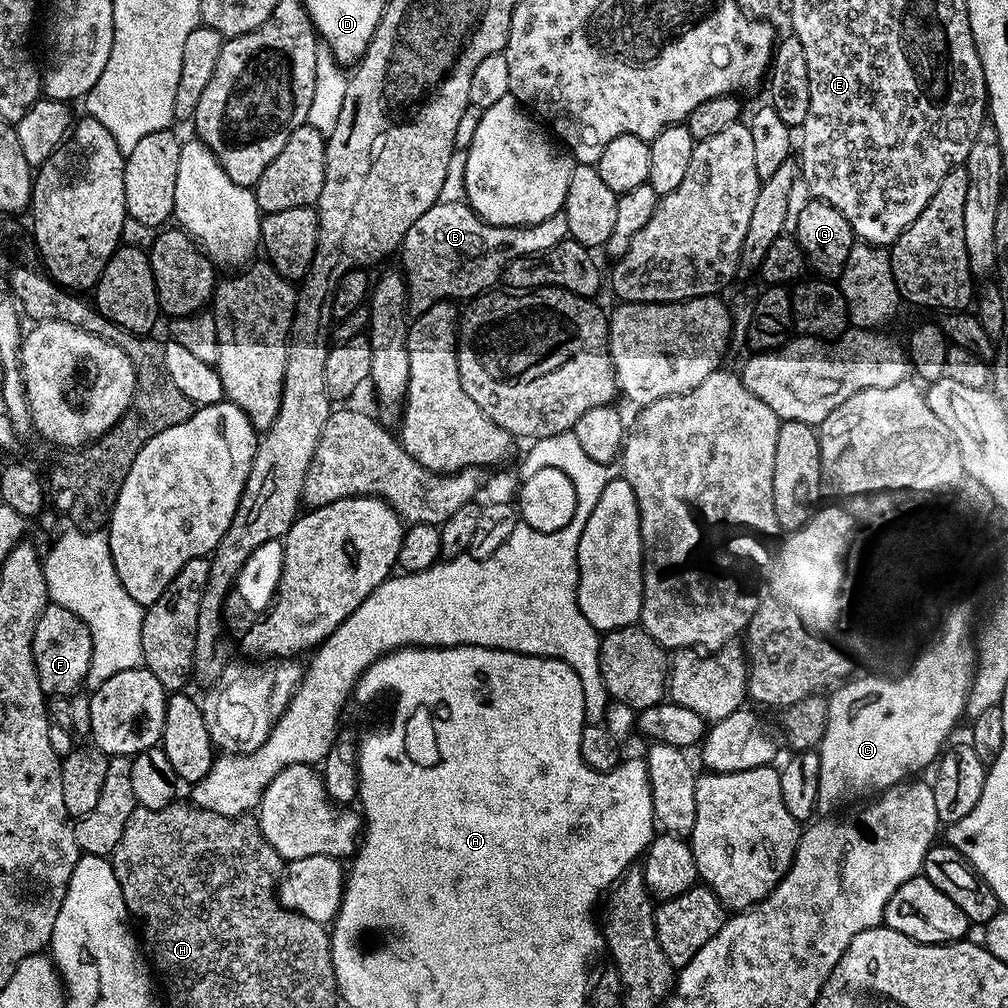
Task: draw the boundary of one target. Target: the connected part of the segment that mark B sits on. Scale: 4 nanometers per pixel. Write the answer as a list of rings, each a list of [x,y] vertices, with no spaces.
[[[464,200],[458,202],[440,202],[430,206],[410,230],[406,230],[406,238],[400,244],[398,259],[399,267],[408,284],[408,306],[413,313],[419,314],[430,310],[430,306],[451,301],[451,296],[475,298],[491,289],[495,280],[503,277],[508,263],[520,256],[539,256],[540,253],[558,246],[563,240],[569,239],[566,226],[566,214],[563,210],[554,213],[537,224],[524,224],[520,228],[507,228],[487,224],[480,215]]]

